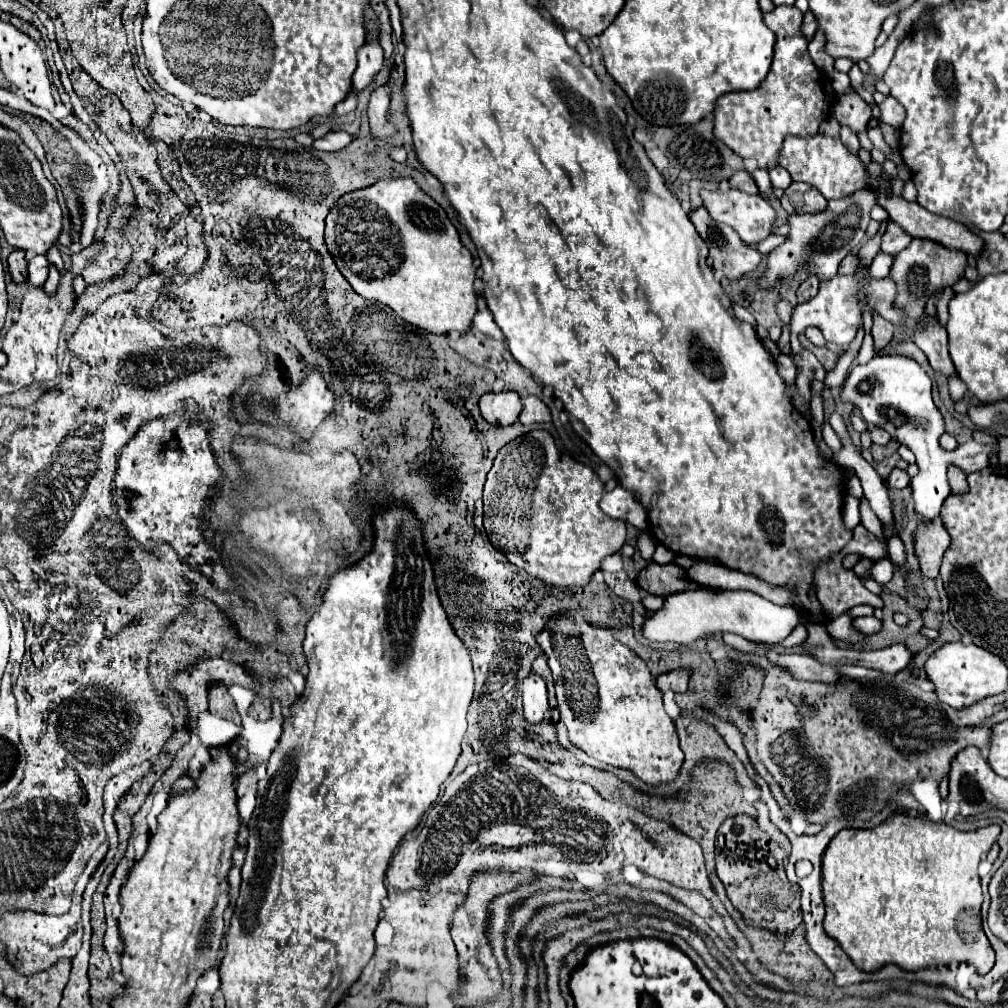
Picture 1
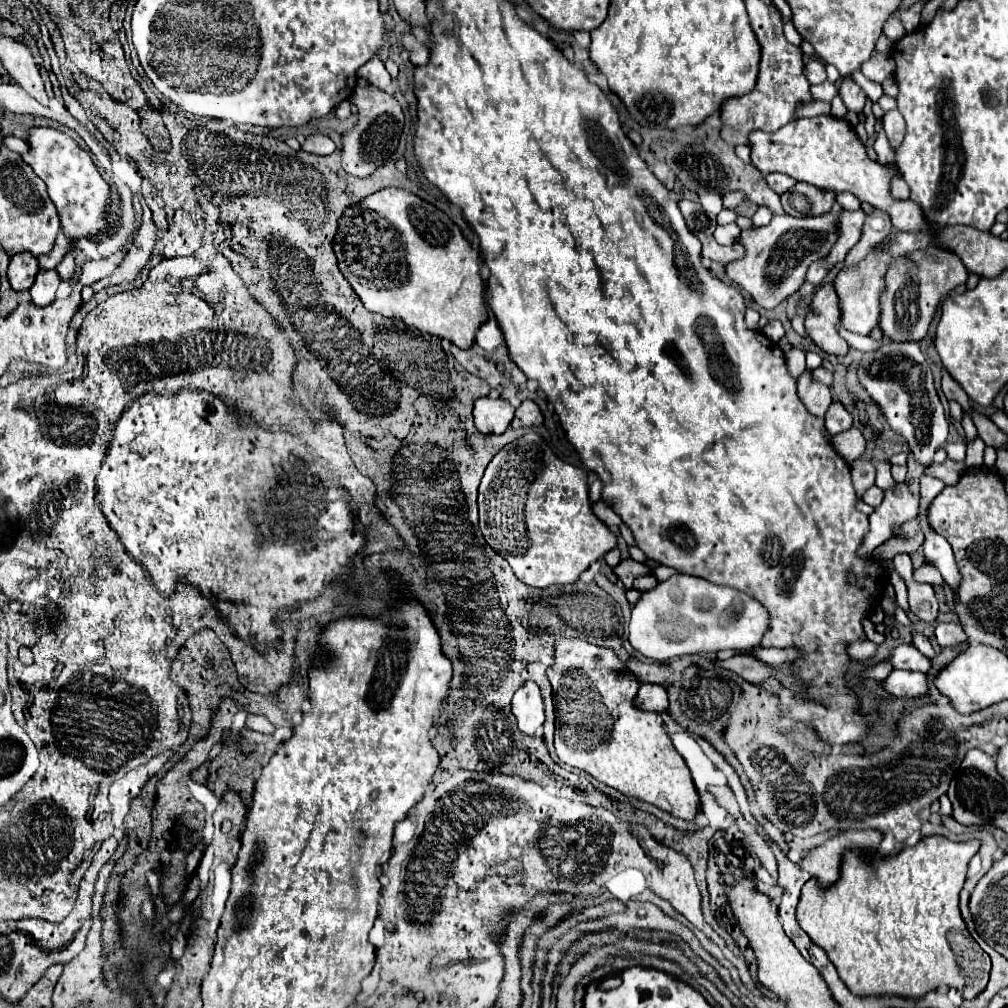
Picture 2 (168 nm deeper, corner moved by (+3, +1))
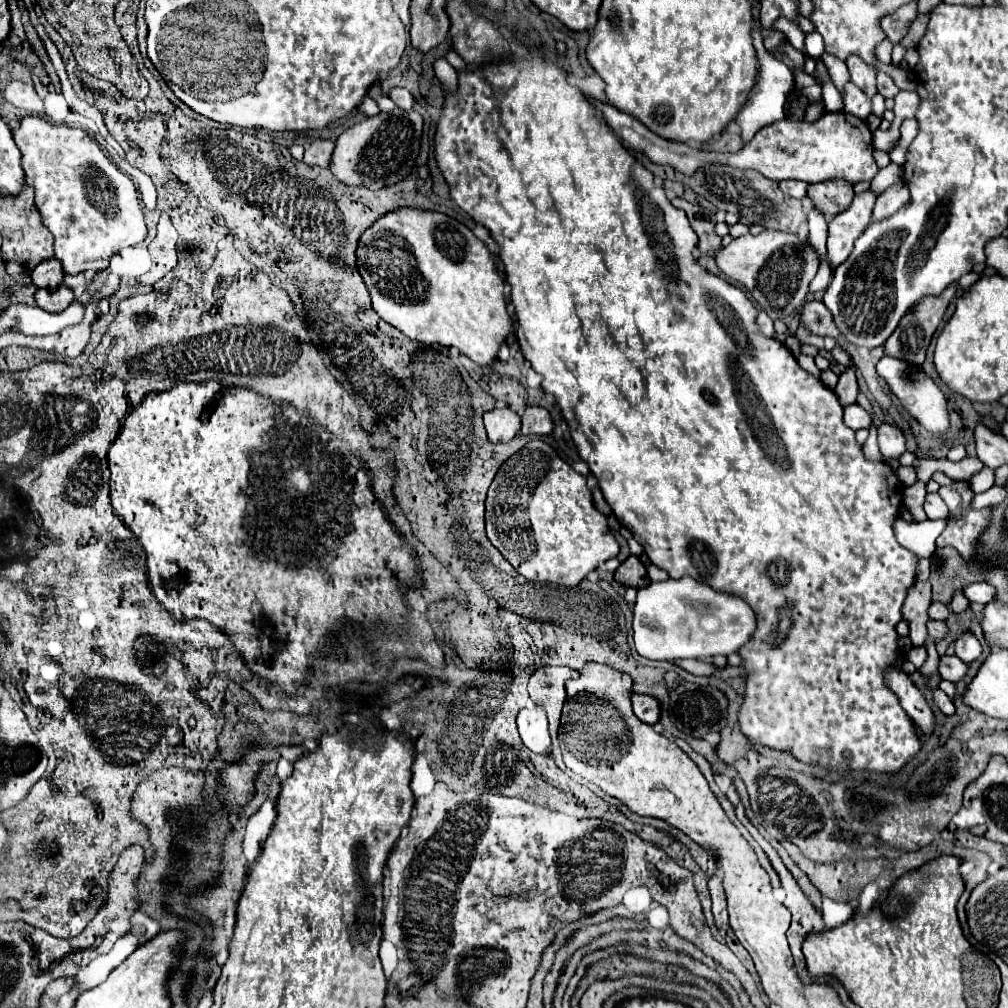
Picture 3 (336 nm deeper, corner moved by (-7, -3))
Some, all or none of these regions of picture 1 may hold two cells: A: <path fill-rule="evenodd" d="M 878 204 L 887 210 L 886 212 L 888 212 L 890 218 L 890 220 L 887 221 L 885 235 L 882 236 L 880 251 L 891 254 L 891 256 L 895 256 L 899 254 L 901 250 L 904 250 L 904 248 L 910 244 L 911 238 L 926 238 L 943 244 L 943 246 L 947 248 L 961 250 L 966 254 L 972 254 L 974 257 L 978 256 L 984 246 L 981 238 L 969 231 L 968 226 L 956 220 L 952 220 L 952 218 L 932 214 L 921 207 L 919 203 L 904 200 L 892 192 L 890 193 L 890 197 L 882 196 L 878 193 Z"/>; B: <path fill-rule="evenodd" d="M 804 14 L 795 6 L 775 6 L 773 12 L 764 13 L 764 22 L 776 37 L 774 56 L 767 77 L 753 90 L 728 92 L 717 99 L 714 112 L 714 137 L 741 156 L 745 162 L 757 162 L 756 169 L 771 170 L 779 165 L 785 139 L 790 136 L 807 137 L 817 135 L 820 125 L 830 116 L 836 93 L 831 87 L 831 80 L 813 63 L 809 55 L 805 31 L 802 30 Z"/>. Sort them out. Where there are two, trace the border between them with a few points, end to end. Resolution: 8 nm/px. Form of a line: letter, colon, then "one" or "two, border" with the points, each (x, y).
A: two, border (890, 219), (896, 221), (911, 237)
B: one

